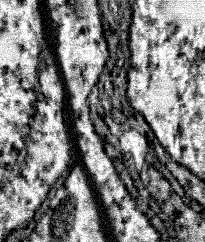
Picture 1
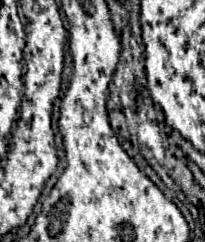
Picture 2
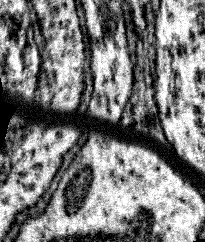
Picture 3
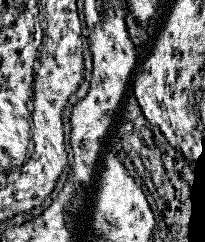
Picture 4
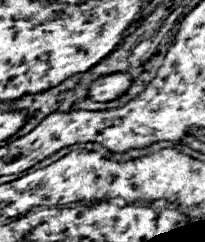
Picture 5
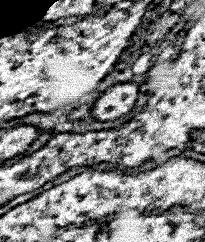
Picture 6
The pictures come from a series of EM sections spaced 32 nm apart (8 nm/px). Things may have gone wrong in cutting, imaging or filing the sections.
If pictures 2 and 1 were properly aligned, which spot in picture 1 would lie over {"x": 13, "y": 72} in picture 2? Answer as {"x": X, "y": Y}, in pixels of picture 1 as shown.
{"x": 28, "y": 67}

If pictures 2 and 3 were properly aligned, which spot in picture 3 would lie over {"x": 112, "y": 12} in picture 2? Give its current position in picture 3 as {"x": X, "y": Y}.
{"x": 131, "y": 32}

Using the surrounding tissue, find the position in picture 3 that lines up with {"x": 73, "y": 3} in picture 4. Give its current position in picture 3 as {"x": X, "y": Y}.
{"x": 75, "y": 16}

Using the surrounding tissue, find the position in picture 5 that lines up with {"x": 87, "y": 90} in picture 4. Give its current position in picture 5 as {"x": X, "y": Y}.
{"x": 92, "y": 143}

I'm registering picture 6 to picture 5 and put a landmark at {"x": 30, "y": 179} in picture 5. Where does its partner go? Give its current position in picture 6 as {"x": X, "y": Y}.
{"x": 45, "y": 197}

